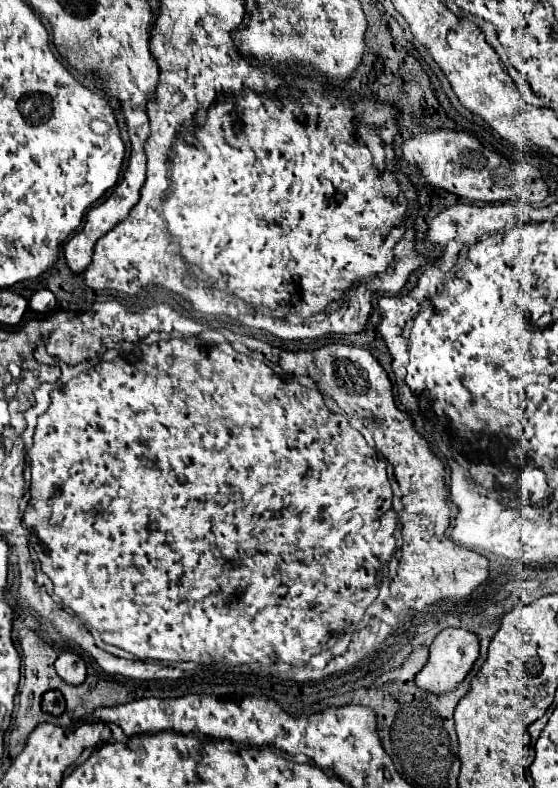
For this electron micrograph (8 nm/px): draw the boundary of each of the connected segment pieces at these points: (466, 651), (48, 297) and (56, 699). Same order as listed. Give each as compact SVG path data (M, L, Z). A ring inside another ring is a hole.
M457 627L443 629L429 647L427 665L419 671L417 677L419 687L435 693L447 693L447 689L455 689L455 685L459 685L459 681L463 681L465 675L471 671L477 657L479 657L479 639L475 633Z
M39 289L39 291L35 291L35 293L31 295L29 307L31 307L35 313L53 311L53 309L55 309L55 295L53 295L49 289Z
M47 691L43 695L43 711L51 715L61 715L65 711L65 699L61 691Z

